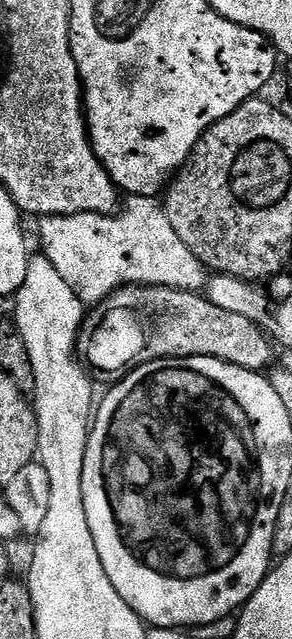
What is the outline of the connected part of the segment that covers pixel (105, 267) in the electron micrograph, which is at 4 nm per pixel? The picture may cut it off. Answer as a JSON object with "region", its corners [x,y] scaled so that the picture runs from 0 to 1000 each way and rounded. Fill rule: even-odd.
{"region":[[[445,307],[442,315],[384,333],[260,333],[212,340],[144,340],[123,349],[140,369],[151,407],[182,416],[202,437],[295,479],[318,480],[425,446],[555,446],[575,452],[671,454],[692,444],[695,416],[661,394],[599,368],[565,341],[562,326],[521,308]]]}

